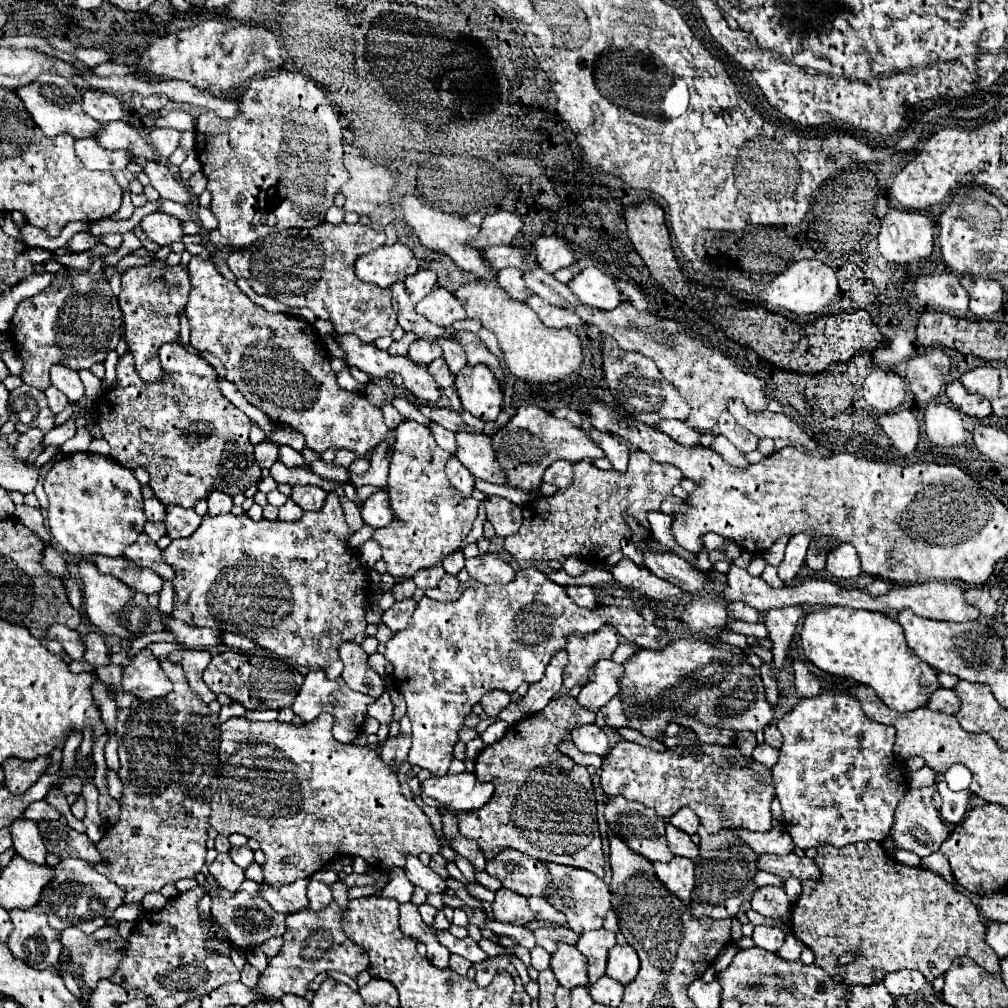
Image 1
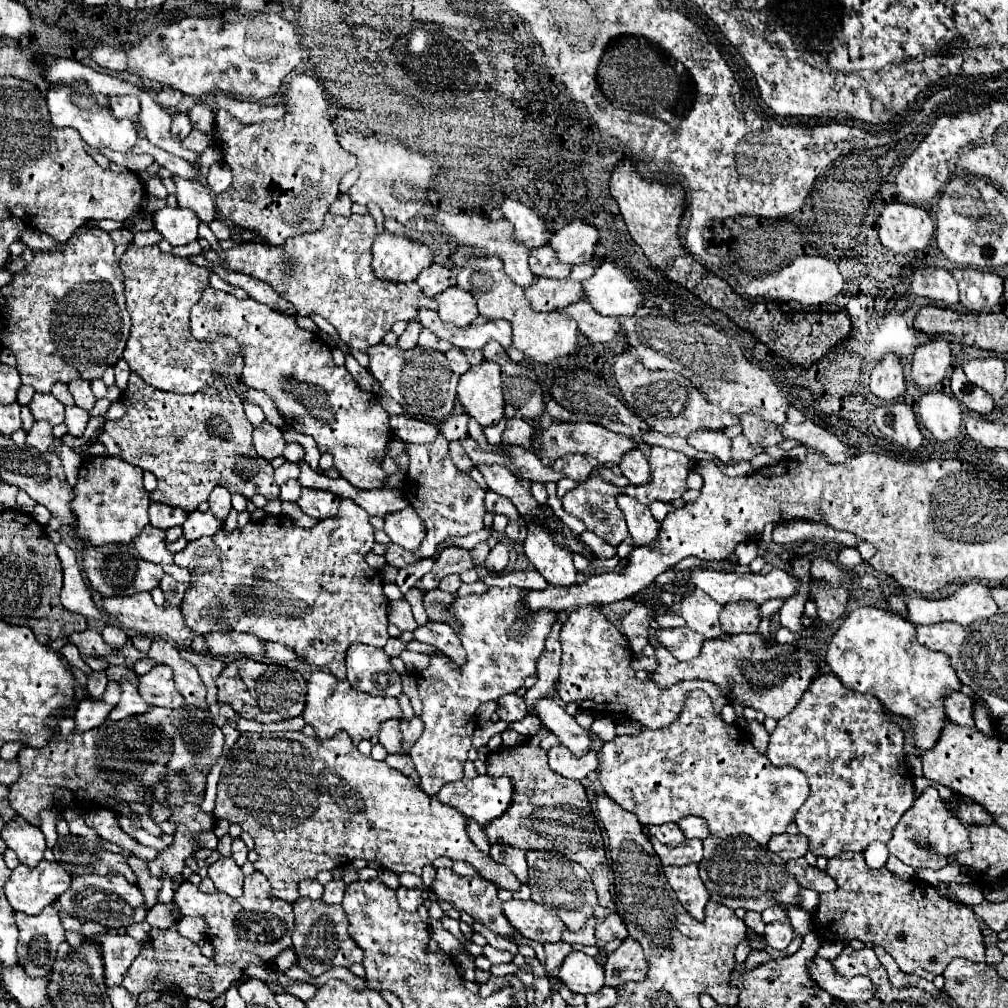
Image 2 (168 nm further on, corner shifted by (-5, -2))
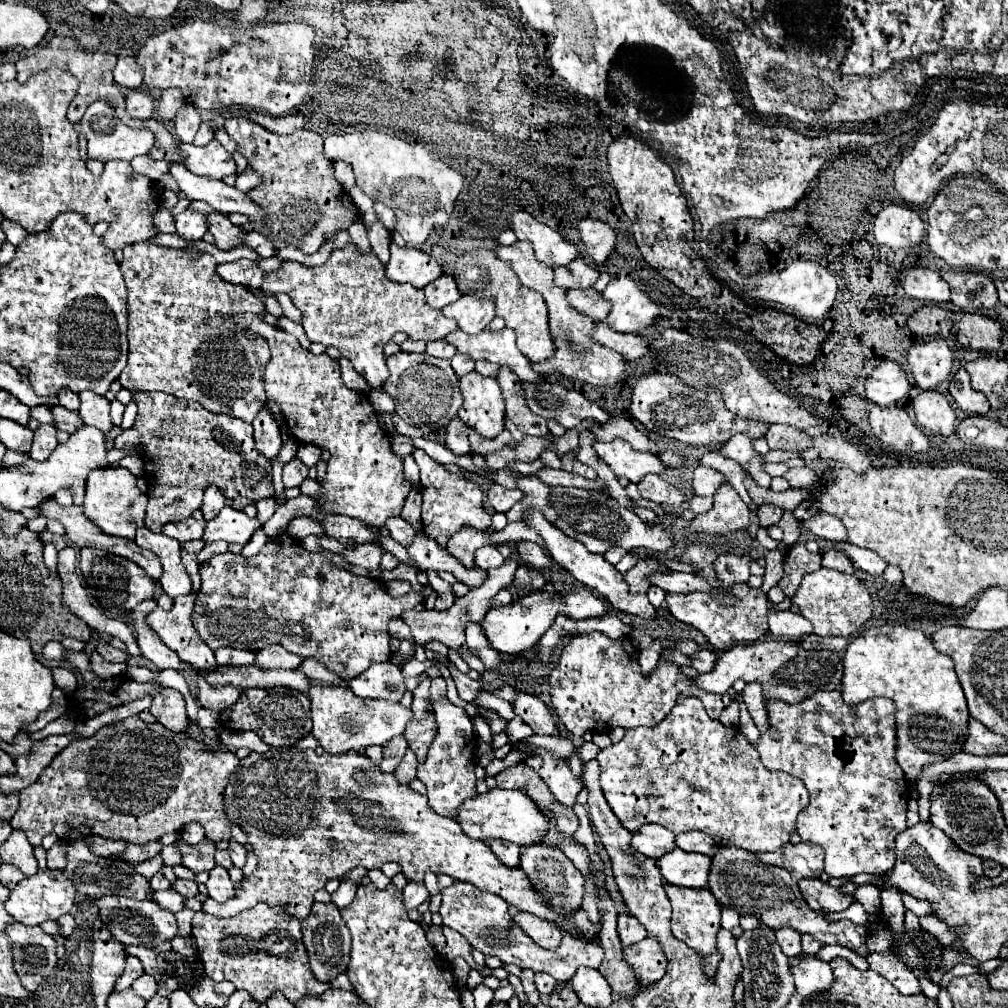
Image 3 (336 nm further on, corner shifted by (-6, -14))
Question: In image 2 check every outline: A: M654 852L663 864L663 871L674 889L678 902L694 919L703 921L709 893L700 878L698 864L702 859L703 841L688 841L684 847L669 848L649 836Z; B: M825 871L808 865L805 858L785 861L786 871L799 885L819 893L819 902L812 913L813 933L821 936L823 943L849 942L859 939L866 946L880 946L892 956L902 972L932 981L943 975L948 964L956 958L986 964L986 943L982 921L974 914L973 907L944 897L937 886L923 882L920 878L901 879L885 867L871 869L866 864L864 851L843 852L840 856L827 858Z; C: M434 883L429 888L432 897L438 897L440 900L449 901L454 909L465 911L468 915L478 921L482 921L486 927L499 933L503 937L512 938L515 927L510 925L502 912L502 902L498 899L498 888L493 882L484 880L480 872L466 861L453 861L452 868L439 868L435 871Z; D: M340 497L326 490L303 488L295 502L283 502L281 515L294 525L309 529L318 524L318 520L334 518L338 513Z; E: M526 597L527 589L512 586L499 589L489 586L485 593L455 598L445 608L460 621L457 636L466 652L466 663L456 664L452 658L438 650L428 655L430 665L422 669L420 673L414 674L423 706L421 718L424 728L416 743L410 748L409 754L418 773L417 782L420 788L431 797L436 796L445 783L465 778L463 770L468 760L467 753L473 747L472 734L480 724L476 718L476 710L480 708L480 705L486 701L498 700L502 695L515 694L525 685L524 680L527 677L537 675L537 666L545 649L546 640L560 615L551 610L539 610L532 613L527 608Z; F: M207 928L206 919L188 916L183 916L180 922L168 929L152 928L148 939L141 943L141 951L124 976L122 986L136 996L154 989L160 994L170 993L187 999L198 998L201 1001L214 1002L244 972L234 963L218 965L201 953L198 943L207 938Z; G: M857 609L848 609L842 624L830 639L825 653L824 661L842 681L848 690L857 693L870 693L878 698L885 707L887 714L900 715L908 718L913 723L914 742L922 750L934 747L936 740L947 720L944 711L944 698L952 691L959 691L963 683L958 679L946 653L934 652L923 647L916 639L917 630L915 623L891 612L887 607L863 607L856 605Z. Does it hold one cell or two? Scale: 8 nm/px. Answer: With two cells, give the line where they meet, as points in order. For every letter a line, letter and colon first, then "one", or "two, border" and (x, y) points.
A: two, border (696, 863), (690, 862), (684, 865), (663, 866)
B: two, border (825, 869), (825, 872), (835, 882), (836, 887), (832, 891), (825, 891), (819, 894)
C: two, border (450, 868), (468, 878), (481, 878)
D: two, border (295, 501), (308, 515), (317, 520)
E: one
F: two, border (178, 922), (177, 930), (197, 944)
G: one

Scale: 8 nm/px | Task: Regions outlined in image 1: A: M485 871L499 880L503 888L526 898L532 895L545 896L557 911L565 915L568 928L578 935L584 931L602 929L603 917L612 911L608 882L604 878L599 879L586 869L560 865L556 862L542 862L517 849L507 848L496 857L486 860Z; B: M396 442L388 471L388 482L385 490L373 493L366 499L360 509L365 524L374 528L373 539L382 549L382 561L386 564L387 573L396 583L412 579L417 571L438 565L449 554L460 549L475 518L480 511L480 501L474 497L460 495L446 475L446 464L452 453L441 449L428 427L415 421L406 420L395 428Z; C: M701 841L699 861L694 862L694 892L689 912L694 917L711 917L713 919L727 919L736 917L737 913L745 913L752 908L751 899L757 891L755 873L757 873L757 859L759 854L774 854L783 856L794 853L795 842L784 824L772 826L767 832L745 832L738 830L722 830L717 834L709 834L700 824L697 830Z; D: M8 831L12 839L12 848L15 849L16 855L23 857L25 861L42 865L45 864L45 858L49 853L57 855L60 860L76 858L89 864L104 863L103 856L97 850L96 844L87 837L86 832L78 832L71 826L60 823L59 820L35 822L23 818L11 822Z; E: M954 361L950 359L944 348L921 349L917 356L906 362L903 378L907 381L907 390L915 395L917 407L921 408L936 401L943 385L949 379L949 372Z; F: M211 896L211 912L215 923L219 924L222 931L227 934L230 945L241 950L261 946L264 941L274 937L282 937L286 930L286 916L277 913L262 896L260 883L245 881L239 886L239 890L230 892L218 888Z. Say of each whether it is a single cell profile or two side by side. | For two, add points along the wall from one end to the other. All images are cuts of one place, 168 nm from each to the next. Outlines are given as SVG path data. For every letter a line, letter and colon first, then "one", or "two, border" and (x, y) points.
A: two, border (544, 862), (544, 868), (549, 876), (549, 884), (545, 889), (545, 896)
B: two, border (385, 489), (395, 518), (385, 526), (374, 528)
C: two, border (733, 832), (746, 844), (758, 854)
D: two, border (38, 822), (38, 831), (48, 852)
E: one
F: one

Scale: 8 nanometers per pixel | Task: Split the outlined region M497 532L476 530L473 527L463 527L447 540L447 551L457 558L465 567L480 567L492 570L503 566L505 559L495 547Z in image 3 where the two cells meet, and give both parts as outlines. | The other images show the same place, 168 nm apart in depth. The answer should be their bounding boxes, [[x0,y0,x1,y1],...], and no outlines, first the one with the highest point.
[[447,527,497,567],[474,544,504,571]]

